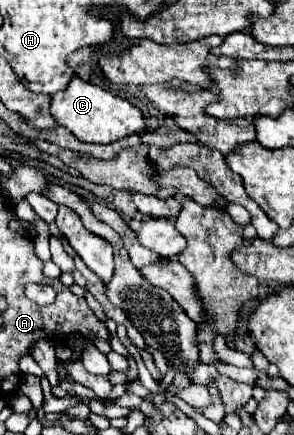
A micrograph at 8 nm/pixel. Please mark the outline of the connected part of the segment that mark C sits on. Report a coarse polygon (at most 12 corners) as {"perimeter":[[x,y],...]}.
{"perimeter":[[73,79],[53,119],[83,143],[141,133],[139,107]]}

